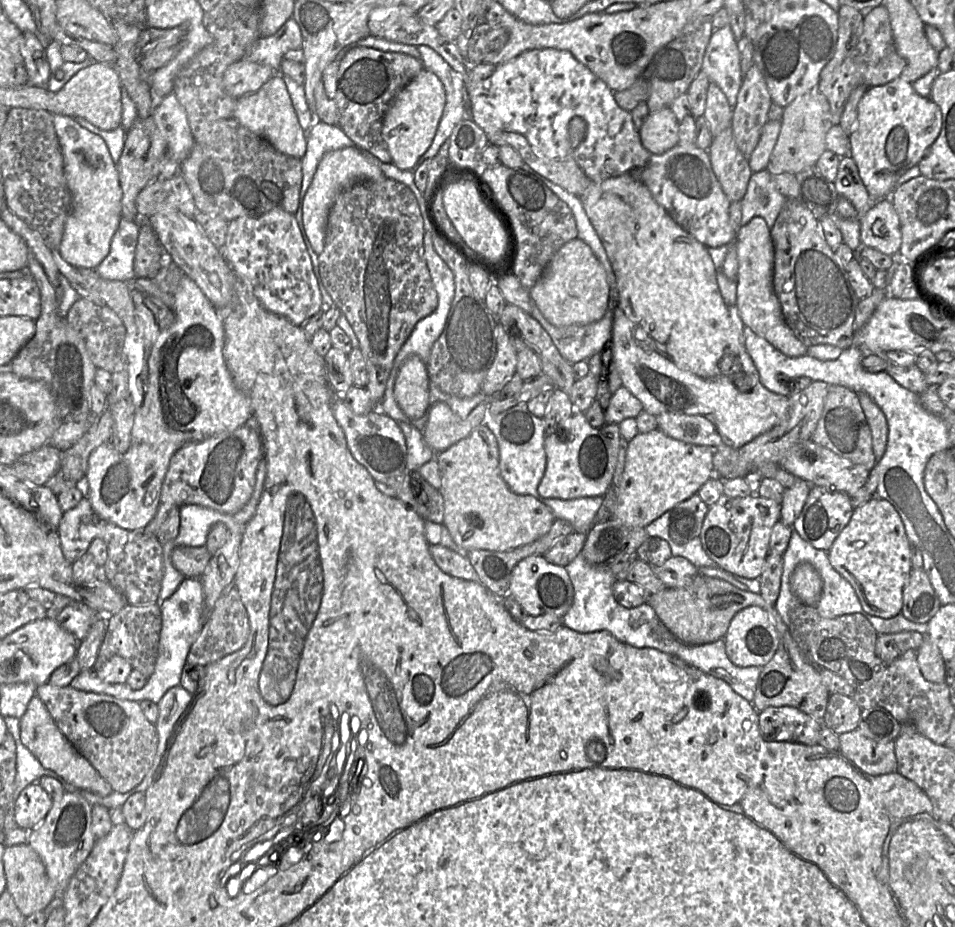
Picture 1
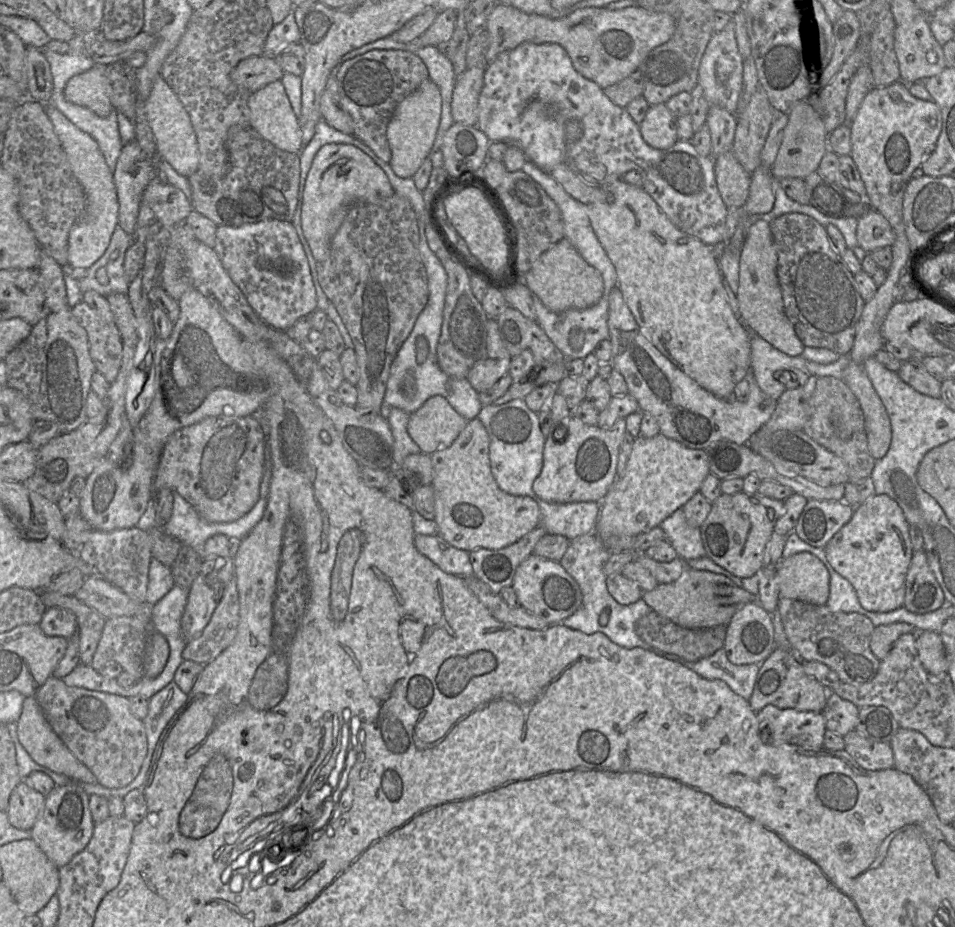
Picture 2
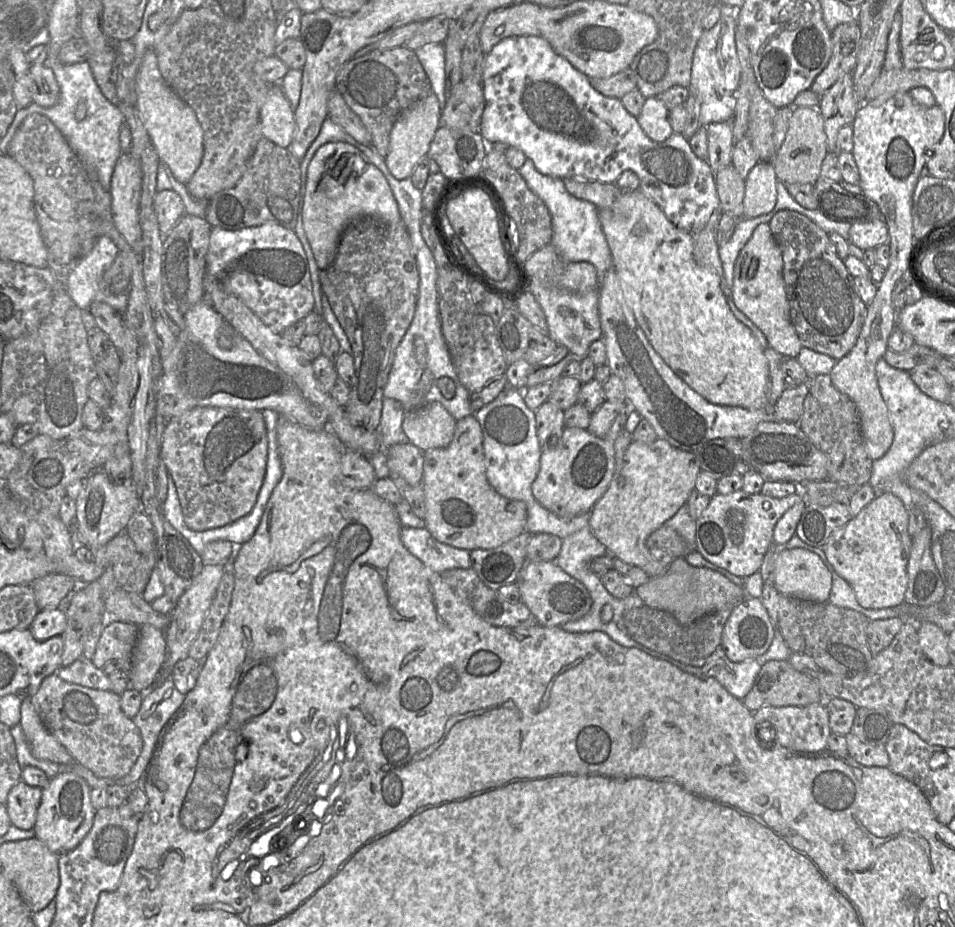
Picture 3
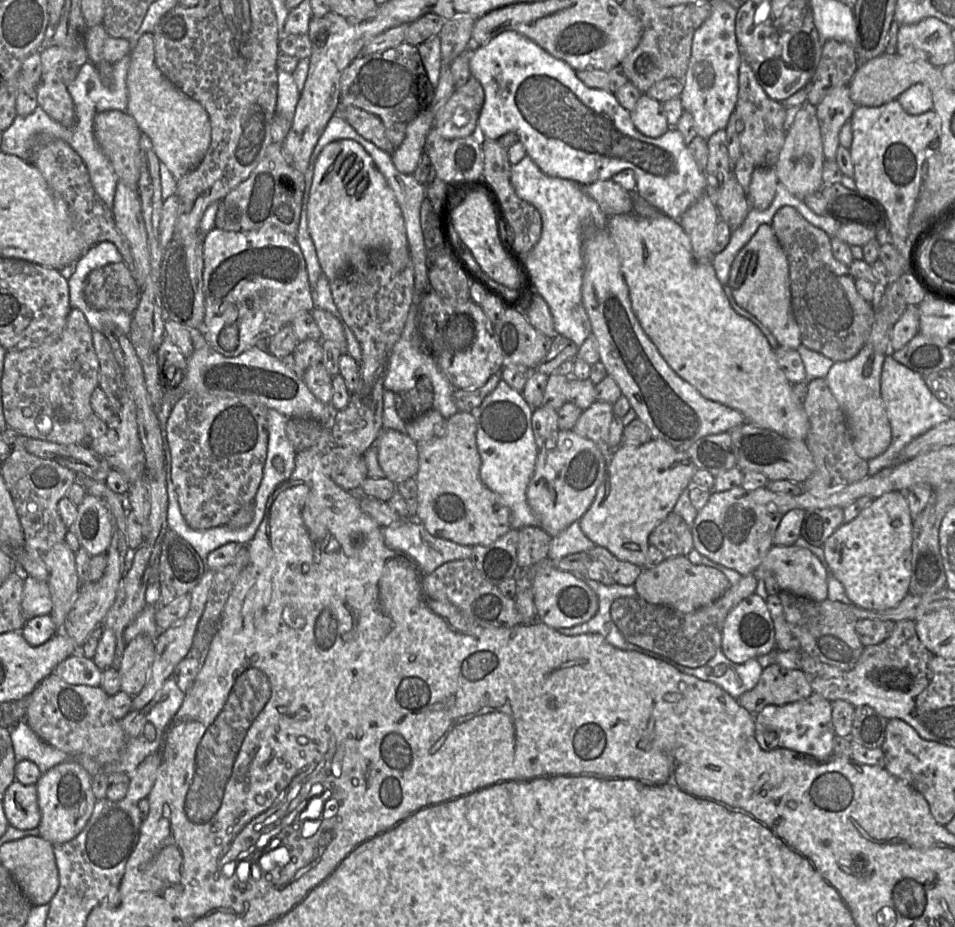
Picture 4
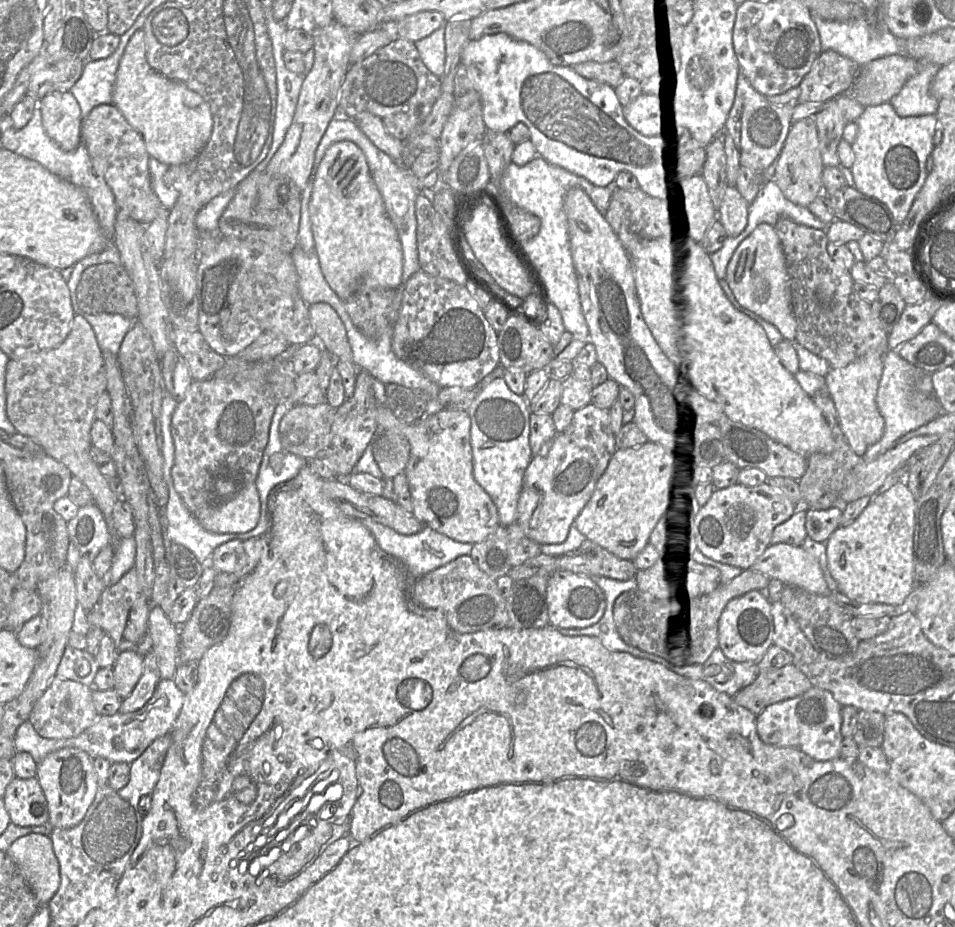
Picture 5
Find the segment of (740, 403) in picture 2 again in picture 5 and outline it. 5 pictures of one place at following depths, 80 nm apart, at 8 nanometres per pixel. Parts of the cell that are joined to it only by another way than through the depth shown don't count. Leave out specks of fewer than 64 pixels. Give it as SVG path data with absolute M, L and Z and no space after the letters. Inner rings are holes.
M571 188L565 195L564 207L581 309L589 330L588 341L595 346L597 361L605 366L610 379L620 387L627 388L634 395L632 422L644 433L647 442L659 443L672 453L680 453L682 456L682 447L689 439L707 426L716 426L718 421L726 416L723 408L692 387L657 344L640 310L630 256L589 196L580 188Z

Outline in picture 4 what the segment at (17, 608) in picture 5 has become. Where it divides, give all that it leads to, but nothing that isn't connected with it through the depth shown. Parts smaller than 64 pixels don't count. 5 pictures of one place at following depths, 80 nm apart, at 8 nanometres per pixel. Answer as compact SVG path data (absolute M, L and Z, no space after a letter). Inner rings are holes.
M25 576L22 594L22 609L28 620L50 614L53 607L47 583Z

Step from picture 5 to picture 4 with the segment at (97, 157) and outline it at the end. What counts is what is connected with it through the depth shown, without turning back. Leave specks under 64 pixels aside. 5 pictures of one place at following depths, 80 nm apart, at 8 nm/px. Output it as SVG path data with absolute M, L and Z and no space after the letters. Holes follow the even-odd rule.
M118 110L98 112L93 121L94 136L102 152L114 167L118 181L138 190L140 177L140 137L141 131L135 120L127 113Z

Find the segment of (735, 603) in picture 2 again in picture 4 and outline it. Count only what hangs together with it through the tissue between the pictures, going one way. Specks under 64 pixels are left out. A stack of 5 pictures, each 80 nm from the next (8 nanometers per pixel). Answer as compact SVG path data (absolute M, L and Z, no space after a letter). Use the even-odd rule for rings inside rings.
M686 556L664 559L651 569L643 569L635 583L637 596L650 604L670 607L681 613L690 613L720 598L730 587L725 575L715 568L692 564Z

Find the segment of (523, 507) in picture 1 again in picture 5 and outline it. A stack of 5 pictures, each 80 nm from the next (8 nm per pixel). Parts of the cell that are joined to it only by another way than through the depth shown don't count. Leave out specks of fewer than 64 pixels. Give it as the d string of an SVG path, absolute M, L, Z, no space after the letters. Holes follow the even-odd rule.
M386 405L376 407L379 430L392 431L404 436L410 444L410 456L405 468L413 501L413 515L424 526L456 541L475 544L483 541L501 525L498 510L489 494L473 476L473 456L470 443L471 419L466 410L447 410L426 415L419 421L406 424L398 420Z

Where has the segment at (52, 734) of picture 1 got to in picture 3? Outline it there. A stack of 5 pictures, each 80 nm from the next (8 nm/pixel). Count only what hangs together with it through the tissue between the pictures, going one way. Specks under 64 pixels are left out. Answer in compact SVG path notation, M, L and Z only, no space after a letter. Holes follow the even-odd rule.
M22 698L19 725L25 735L32 755L57 764L74 761L66 748L46 729L29 698Z

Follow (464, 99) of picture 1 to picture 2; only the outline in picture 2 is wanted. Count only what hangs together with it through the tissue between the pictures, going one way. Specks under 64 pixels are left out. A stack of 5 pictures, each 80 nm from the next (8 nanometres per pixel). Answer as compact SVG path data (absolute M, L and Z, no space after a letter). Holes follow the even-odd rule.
M438 46L415 48L415 53L427 67L430 80L439 87L441 93L442 110L440 124L434 145L427 158L431 160L433 168L443 167L440 147L444 134L454 124L451 114L451 101L457 76L451 61Z

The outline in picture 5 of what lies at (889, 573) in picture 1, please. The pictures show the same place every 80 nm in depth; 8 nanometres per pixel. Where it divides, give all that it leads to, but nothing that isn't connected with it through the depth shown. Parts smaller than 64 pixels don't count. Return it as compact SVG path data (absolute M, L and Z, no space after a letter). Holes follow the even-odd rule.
M898 481L886 491L876 493L870 500L869 504L862 513L849 525L838 527L825 542L828 569L837 583L838 592L843 593L849 599L860 603L878 603L888 605L899 605L911 593L916 586L914 584L914 517L915 517L916 500L904 481Z

